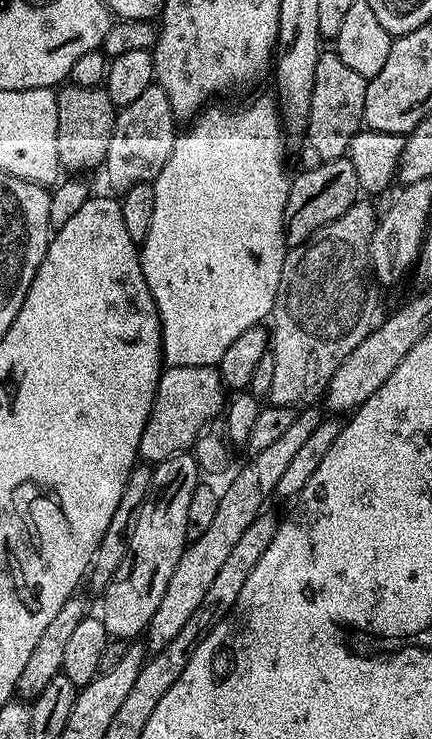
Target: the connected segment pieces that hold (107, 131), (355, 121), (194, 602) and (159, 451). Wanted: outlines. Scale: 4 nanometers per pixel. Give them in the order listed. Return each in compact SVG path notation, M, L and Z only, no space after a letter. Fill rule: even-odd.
M75 84L63 85L56 95L58 106L58 139L57 149L61 169L72 171L72 174L88 168L98 168L104 161L113 137L118 111L105 89L101 87L86 88Z
M335 50L321 51L314 74L314 90L310 102L306 137L321 161L339 160L345 155L350 142L364 124L364 107L368 80L358 70L351 69Z
M316 406L297 411L294 424L286 430L286 434L282 434L278 442L266 446L266 450L255 453L251 457L252 461L233 478L232 485L225 492L219 493L218 511L214 514L210 527L207 528L206 534L202 534L185 547L182 558L178 558L178 566L174 566L174 574L170 574L166 594L162 594L158 610L154 610L154 618L146 629L146 648L149 653L163 653L168 644L174 642L178 634L182 634L182 626L186 626L186 622L194 618L194 610L202 606L202 598L206 598L215 576L218 575L218 569L225 564L230 550L238 546L242 534L246 534L246 530L250 530L253 522L265 511L264 503L273 499L278 482L294 459L294 453L304 445L306 438L310 438L310 434L314 434L321 419L322 413Z
M165 367L161 371L160 381L156 387L156 397L152 403L150 418L146 422L146 430L142 430L139 459L155 466L166 458L189 451L201 433L211 425L208 423L225 411L224 395L224 382L215 367Z

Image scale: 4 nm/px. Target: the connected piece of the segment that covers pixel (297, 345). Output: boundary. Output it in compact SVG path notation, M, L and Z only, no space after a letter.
M364 198L346 210L316 235L302 244L295 245L284 259L280 293L272 307L271 323L276 323L270 332L270 354L274 358L274 383L267 399L278 407L308 406L323 397L333 374L346 362L346 358L371 334L381 319L380 292L376 275L372 272L372 236L376 233L378 212Z

